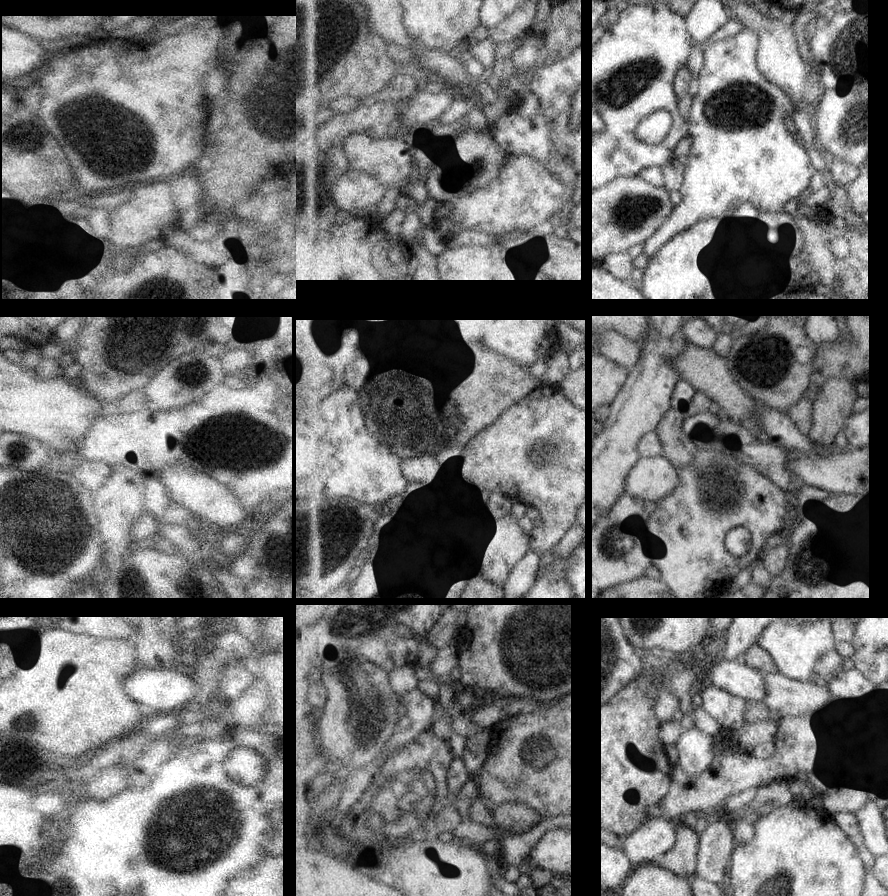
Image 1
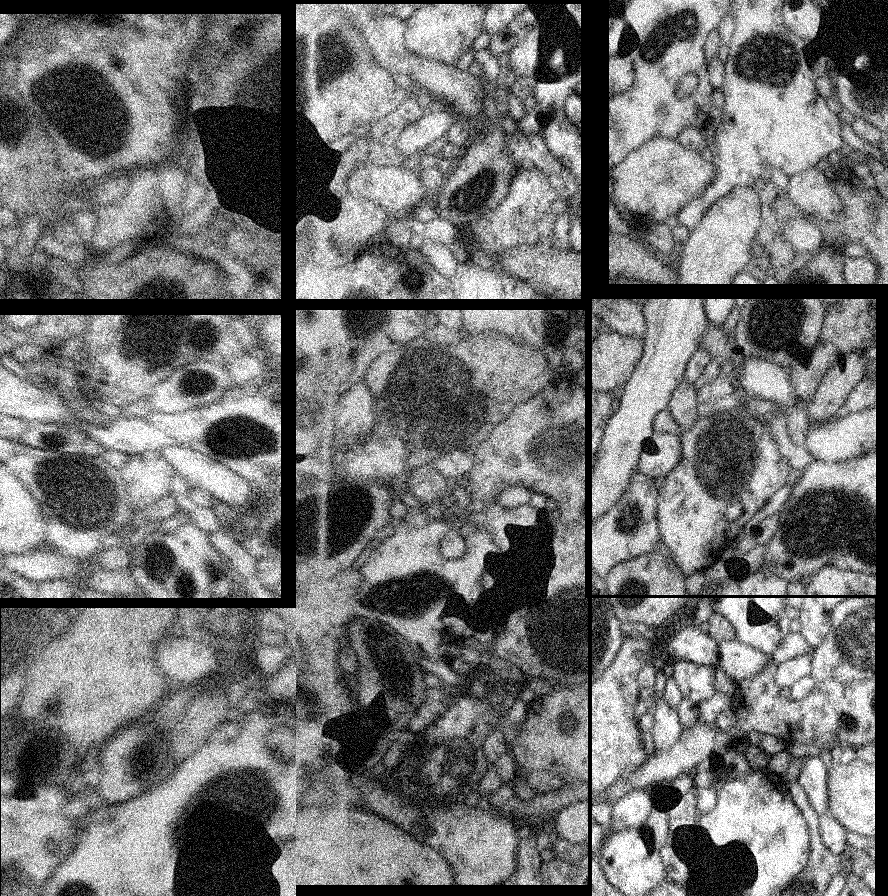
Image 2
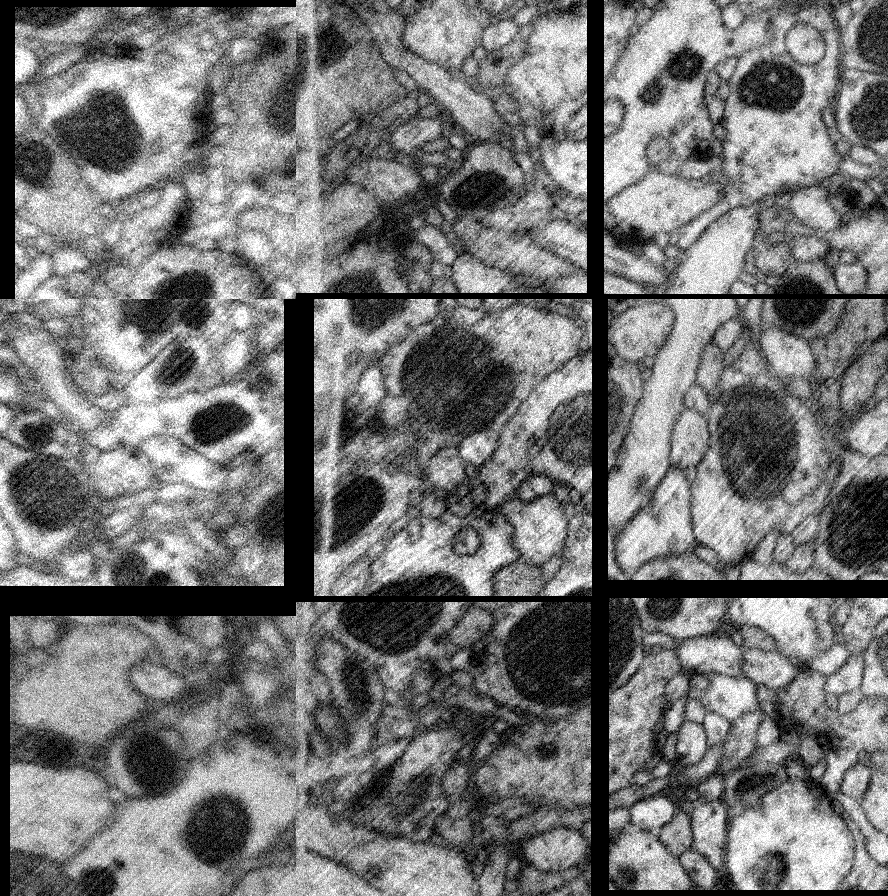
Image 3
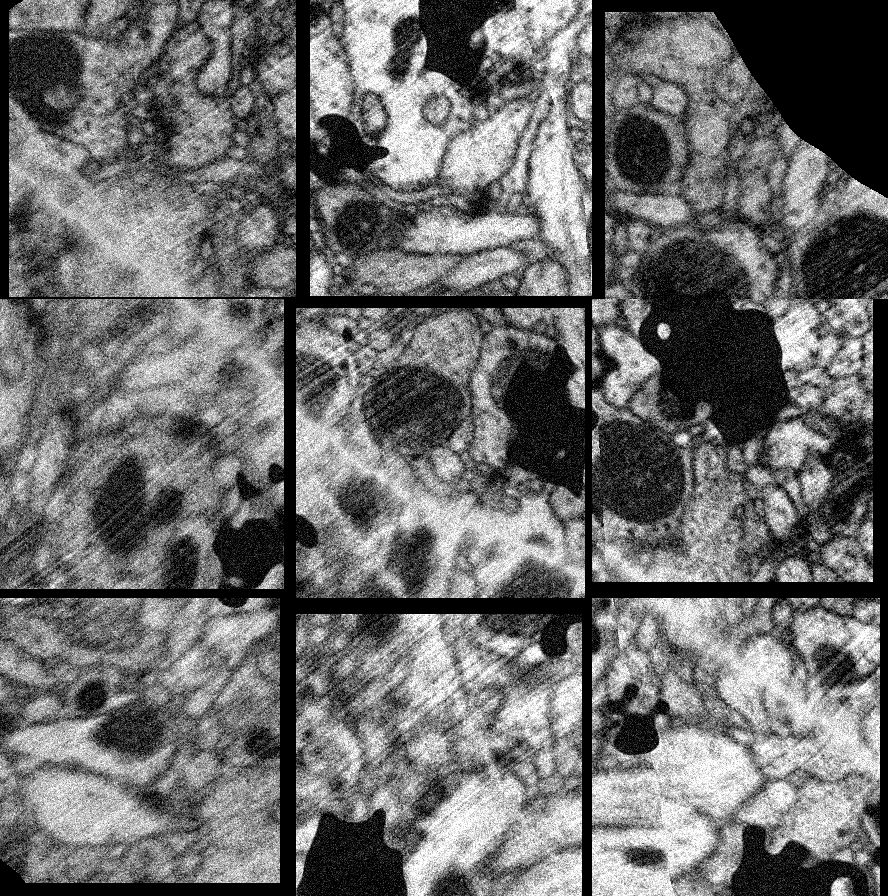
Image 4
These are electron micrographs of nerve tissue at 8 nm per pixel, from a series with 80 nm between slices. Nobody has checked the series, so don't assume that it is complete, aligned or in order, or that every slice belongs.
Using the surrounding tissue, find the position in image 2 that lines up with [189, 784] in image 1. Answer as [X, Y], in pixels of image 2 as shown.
[220, 768]

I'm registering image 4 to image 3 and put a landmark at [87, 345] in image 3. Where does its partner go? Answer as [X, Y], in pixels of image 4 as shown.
[86, 606]

